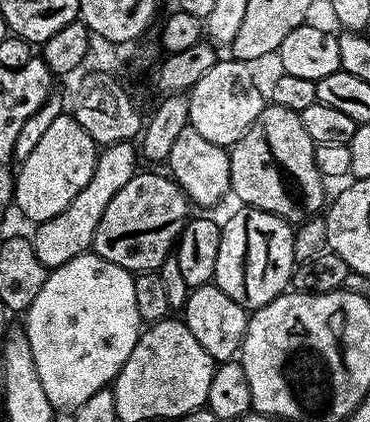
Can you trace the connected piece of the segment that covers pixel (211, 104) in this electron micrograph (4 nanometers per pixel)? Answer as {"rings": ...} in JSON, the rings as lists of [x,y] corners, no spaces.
{"rings":[[[219,59],[218,63],[212,66],[212,70],[208,70],[208,74],[204,74],[204,78],[200,78],[200,82],[196,82],[196,86],[188,93],[190,97],[189,127],[196,129],[202,137],[208,138],[208,142],[216,142],[221,148],[229,149],[236,143],[246,133],[248,126],[256,122],[260,110],[264,107],[263,89],[262,92],[258,89],[258,84],[254,81],[254,72],[250,68],[253,67],[244,60]]]}

